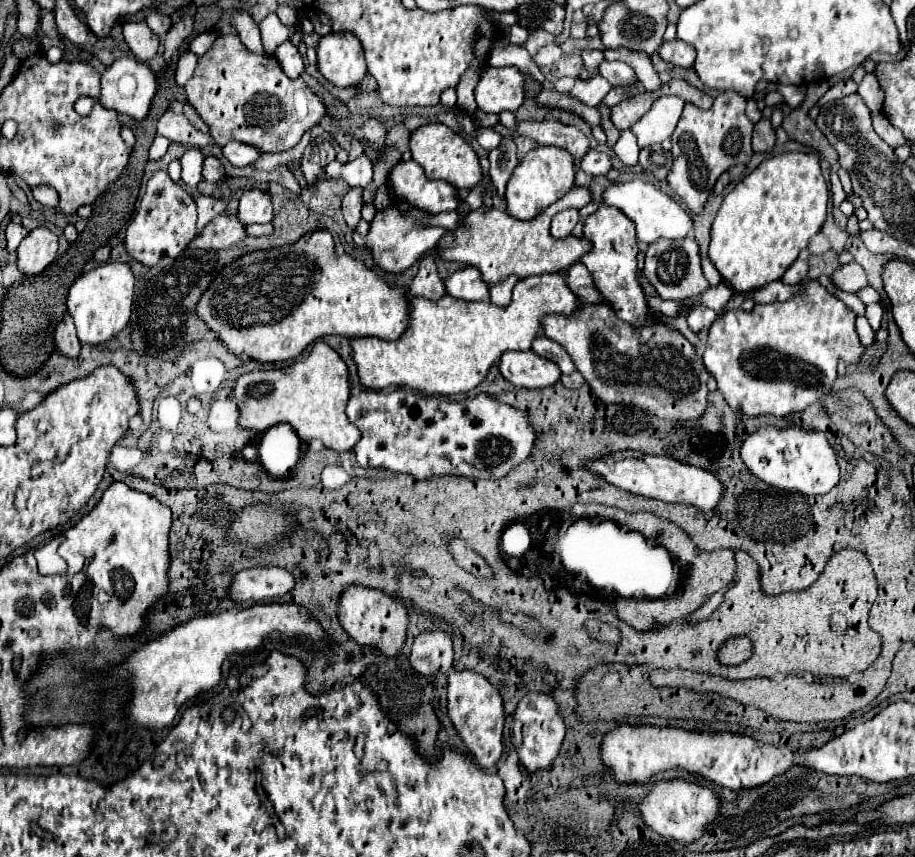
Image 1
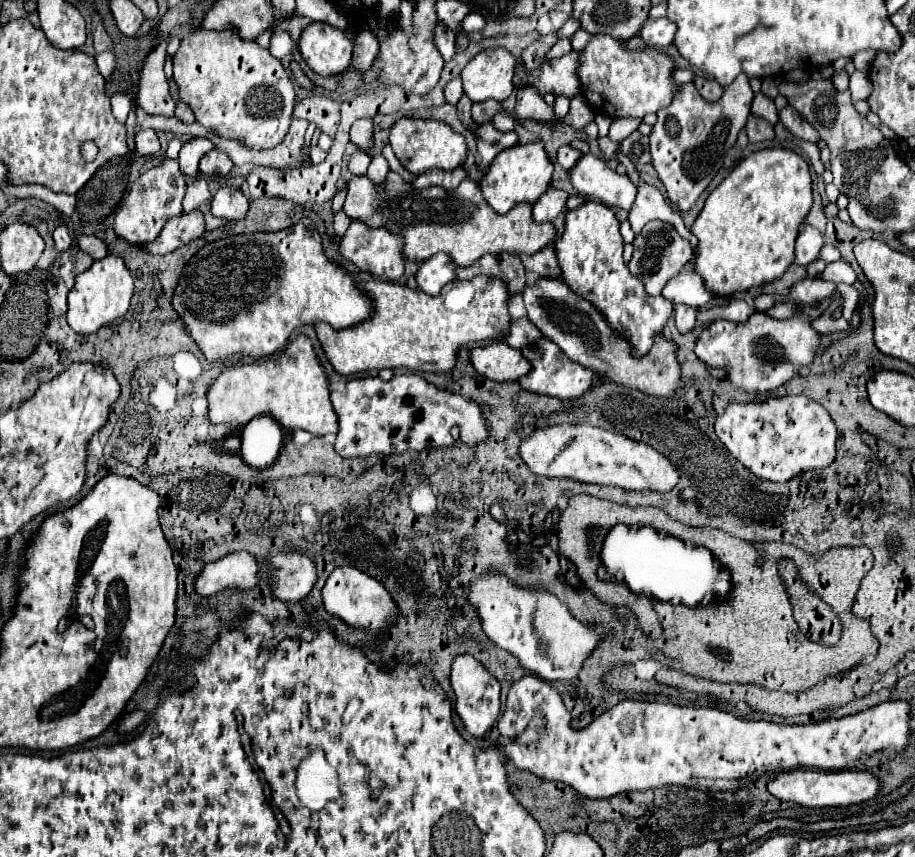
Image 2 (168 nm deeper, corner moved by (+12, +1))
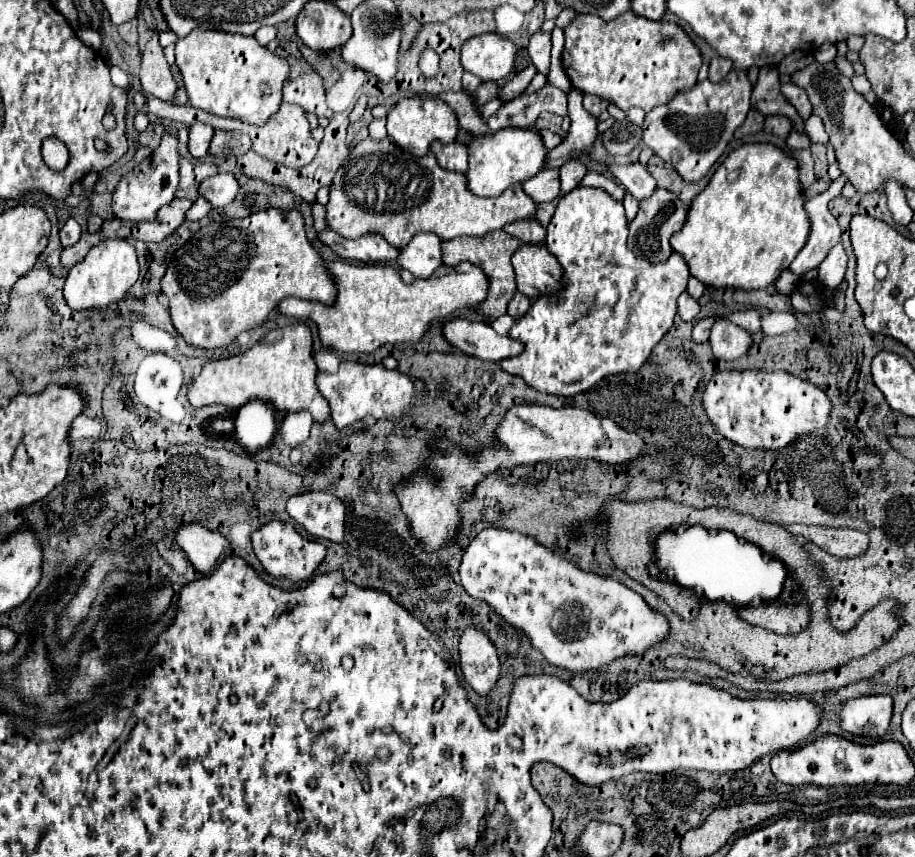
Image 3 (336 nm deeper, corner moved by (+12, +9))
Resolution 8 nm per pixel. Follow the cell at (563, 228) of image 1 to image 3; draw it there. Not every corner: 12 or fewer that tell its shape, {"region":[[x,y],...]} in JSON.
{"region":[[542,169],[524,185],[534,203],[560,195],[558,169]]}

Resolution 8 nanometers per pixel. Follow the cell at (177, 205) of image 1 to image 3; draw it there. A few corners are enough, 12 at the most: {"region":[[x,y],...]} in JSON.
{"region":[[178,139],[154,153],[120,179],[114,215],[156,221],[176,199]]}

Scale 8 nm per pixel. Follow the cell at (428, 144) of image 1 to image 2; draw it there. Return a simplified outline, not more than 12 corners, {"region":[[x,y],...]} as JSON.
{"region":[[398,119],[390,145],[412,175],[452,171],[466,141],[436,119]]}

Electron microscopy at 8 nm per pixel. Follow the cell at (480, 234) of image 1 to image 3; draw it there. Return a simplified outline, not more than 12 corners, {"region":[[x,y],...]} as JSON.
{"region":[[364,139],[336,173],[328,227],[392,247],[534,219],[520,185],[472,195],[464,173]]}

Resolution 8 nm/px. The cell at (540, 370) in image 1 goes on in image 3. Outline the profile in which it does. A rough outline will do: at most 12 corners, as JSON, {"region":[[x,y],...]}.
{"region":[[460,317],[444,325],[458,351],[496,363],[524,349],[490,325]]}

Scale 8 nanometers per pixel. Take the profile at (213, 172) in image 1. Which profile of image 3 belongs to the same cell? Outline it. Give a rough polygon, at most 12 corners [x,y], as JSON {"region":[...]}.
{"region":[[216,131],[210,155],[240,157],[250,149],[250,137]]}

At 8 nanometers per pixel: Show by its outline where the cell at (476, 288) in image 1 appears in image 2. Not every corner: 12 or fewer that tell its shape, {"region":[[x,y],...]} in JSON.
{"region":[[446,253],[422,261],[418,289],[438,295],[456,279],[456,263]]}

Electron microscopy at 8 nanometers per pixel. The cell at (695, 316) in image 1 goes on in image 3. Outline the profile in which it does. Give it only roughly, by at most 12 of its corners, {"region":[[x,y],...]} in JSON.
{"region":[[684,291],[678,297],[678,317],[694,321],[698,301]]}

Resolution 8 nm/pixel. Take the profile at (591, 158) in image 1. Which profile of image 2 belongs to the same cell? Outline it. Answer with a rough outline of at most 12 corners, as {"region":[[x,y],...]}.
{"region":[[562,145],[558,149],[558,163],[568,171],[580,151]]}

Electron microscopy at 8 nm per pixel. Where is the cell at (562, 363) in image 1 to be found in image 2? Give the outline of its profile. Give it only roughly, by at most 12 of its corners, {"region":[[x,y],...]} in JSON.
{"region":[[530,319],[510,323],[506,343],[514,349],[536,343],[542,333]]}

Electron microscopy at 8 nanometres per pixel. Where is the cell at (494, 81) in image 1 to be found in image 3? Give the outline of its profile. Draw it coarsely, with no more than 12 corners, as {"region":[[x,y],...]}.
{"region":[[482,33],[462,47],[464,71],[500,81],[514,67],[514,43]]}

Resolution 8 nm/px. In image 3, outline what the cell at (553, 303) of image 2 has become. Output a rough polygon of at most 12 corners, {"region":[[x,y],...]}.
{"region":[[520,245],[512,265],[528,299],[560,297],[564,271],[544,245]]}

